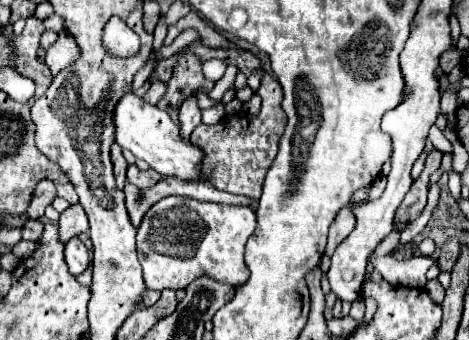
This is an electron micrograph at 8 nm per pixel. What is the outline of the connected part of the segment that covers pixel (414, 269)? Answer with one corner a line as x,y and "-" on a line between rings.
370,256
370,260
374,262
374,268
384,276
386,282
390,282
392,286
410,286
410,288
422,288
422,278
426,276
428,268
436,264
436,258
432,256
412,256
408,260
396,260
394,256
382,256
382,258

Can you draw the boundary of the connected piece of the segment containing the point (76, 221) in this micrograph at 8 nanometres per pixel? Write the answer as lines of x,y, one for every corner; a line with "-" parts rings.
80,204
70,206
66,212
60,214
58,230
60,230
60,240
66,242
72,236
80,236
82,232
88,232
88,216

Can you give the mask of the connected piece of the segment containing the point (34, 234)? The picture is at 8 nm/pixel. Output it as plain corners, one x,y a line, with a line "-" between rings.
28,218
26,224
22,226
22,238
24,238
24,240
34,240
34,242
36,242
36,240
40,238
42,228
44,228
42,220
32,220
32,218

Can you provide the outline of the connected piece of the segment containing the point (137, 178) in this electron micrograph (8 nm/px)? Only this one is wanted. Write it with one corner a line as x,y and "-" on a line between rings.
128,166
128,174
126,174
128,182
138,186
138,188
150,188
154,186
158,180
162,180
162,176
158,176
158,172
152,170
140,170
138,166

